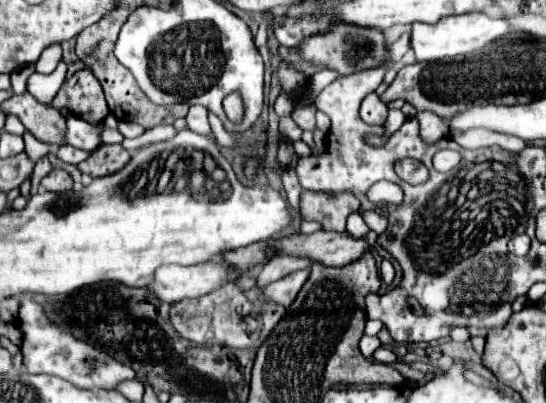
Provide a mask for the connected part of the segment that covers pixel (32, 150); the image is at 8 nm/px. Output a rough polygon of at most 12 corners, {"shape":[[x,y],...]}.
{"shape":[[28,131],[24,133],[26,155],[32,161],[48,155],[44,143],[40,143]]}

